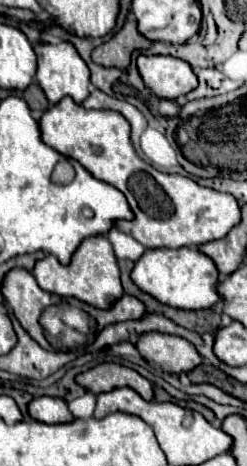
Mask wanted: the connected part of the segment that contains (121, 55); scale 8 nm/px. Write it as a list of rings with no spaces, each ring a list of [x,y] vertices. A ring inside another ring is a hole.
[[[129,19],[119,33],[115,33],[107,43],[93,51],[93,61],[103,67],[127,69],[131,63],[133,51],[147,51],[151,41],[137,31],[137,23]]]

